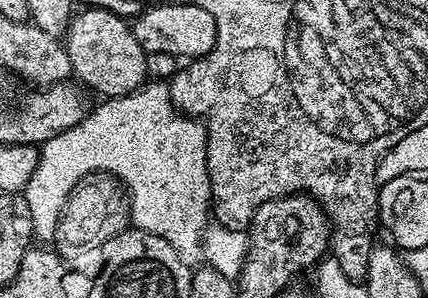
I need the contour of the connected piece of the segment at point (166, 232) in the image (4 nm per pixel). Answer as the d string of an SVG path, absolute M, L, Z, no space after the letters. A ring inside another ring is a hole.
M147 80L143 83L142 86L139 86L135 91L129 92L127 95L117 95L115 97L104 97L102 101L100 101L101 104L99 107L92 109L90 113L88 113L86 118L83 118L78 122L73 128L69 128L65 132L61 132L61 136L53 136L50 140L47 142L42 143L40 152L39 152L39 159L37 160L37 168L33 168L33 176L29 176L29 184L27 185L27 189L22 191L22 196L24 200L29 204L29 216L33 216L33 228L35 229L35 238L38 239L38 241L43 241L40 243L47 244L52 241L52 238L55 235L55 229L57 228L58 224L58 218L59 214L62 211L63 208L63 202L67 198L67 194L70 192L71 189L74 188L74 185L77 184L79 178L85 177L89 173L97 173L99 171L110 171L112 174L114 174L116 177L120 179L124 183L124 185L127 187L127 191L130 194L131 199L131 218L130 218L130 225L134 227L136 230L144 230L145 232L149 232L153 236L161 236L165 241L167 241L168 244L171 245L178 254L183 257L183 261L188 264L199 264L203 263L209 266L212 266L214 270L217 272L221 272L223 274L224 279L227 280L235 280L238 279L239 274L241 271L243 271L243 262L247 258L247 248L249 245L249 238L246 233L244 233L243 230L228 230L226 226L220 226L218 224L212 224L212 226L207 226L207 214L209 218L209 211L212 209L213 203L211 200L211 181L209 180L209 168L207 167L207 128L203 125L202 121L198 117L192 116L190 114L182 113L178 106L175 106L173 104L173 100L171 99L171 87L168 85L166 81L163 80Z

